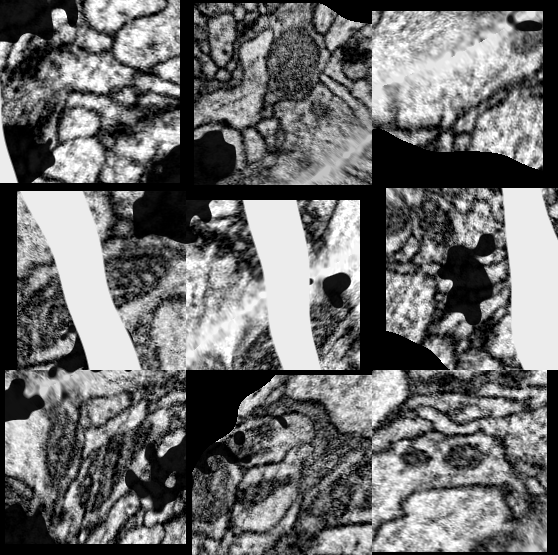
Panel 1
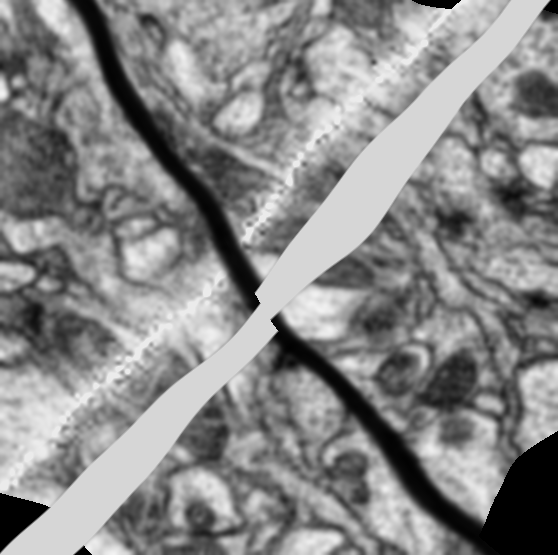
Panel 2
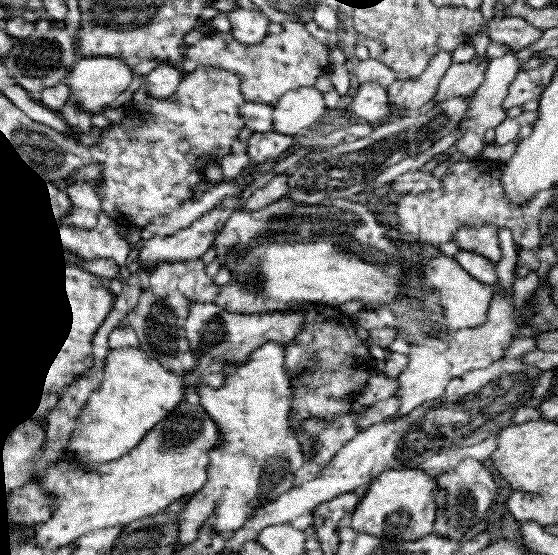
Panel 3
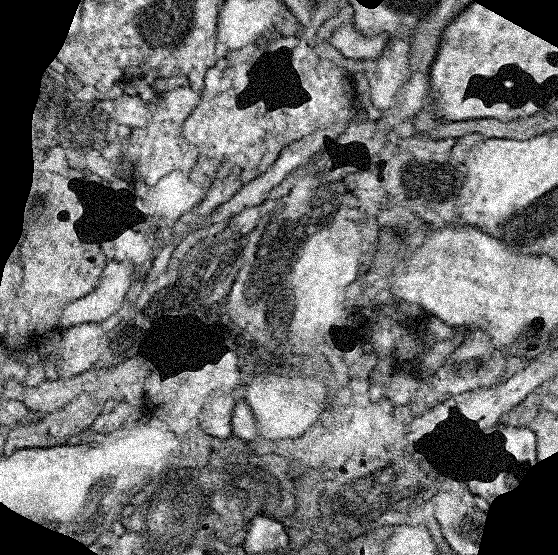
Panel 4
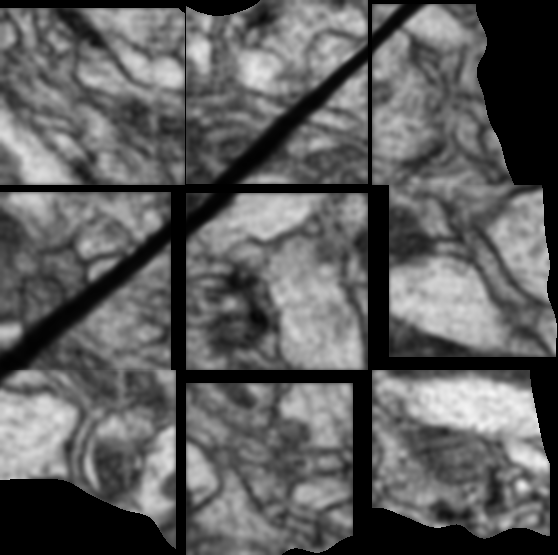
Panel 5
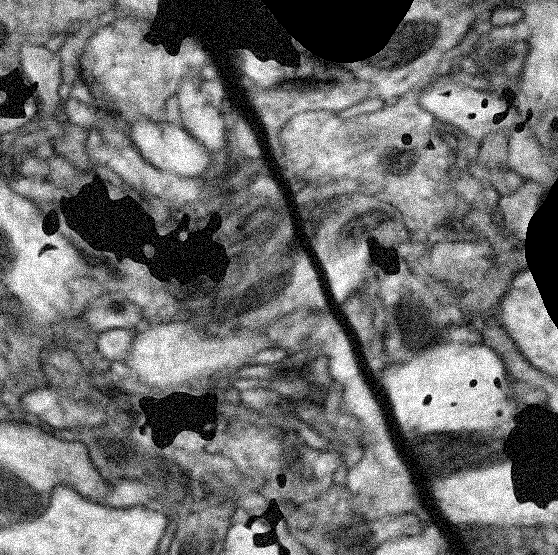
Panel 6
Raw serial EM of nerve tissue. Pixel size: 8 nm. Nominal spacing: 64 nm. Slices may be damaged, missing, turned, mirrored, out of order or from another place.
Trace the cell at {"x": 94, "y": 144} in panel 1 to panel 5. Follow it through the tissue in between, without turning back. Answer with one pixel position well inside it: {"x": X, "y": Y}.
{"x": 424, "y": 16}

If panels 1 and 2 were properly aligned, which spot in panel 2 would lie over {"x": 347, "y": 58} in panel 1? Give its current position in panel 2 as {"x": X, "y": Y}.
{"x": 21, "y": 65}

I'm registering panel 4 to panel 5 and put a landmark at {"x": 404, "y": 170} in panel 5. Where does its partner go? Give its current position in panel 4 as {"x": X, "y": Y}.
{"x": 360, "y": 118}

